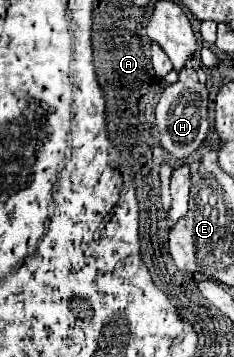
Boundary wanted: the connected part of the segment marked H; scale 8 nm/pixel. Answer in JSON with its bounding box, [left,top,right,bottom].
[155,60,209,160]

